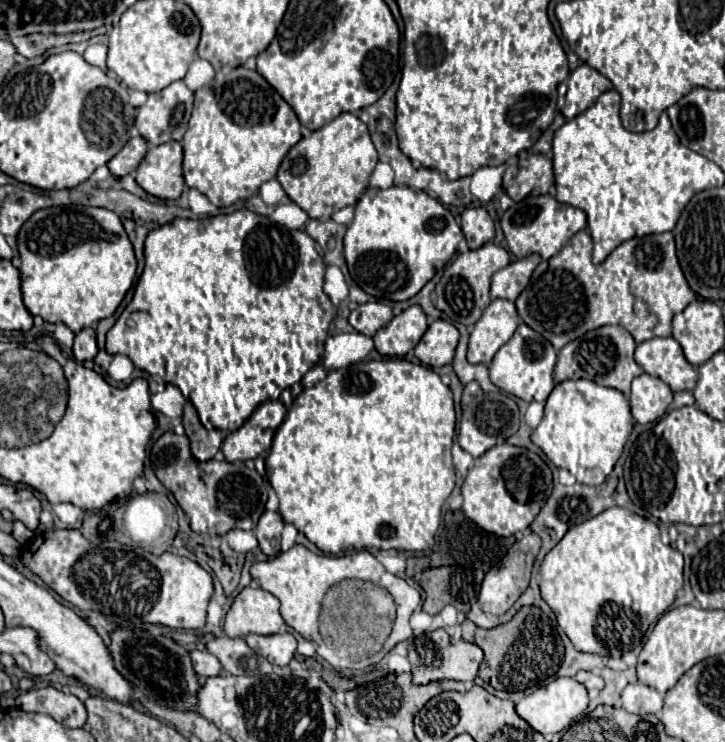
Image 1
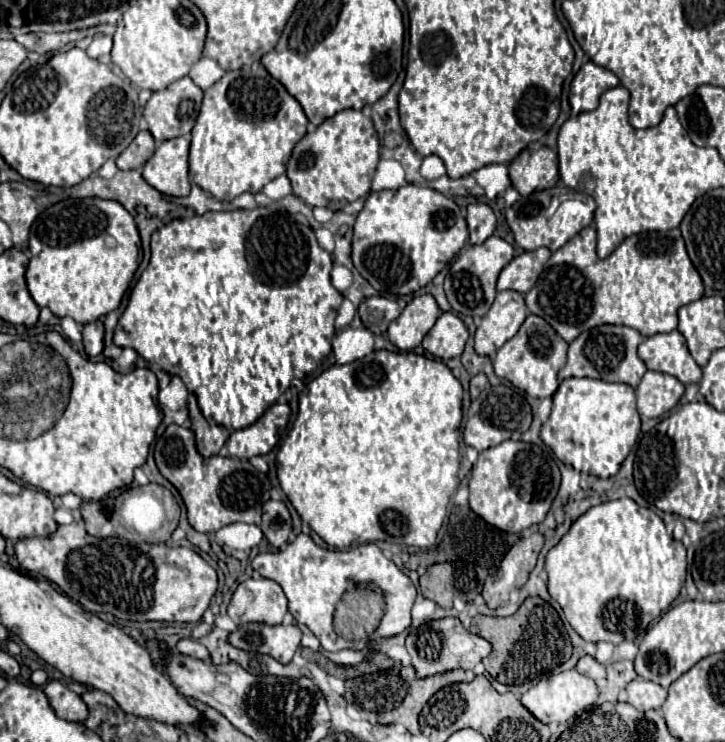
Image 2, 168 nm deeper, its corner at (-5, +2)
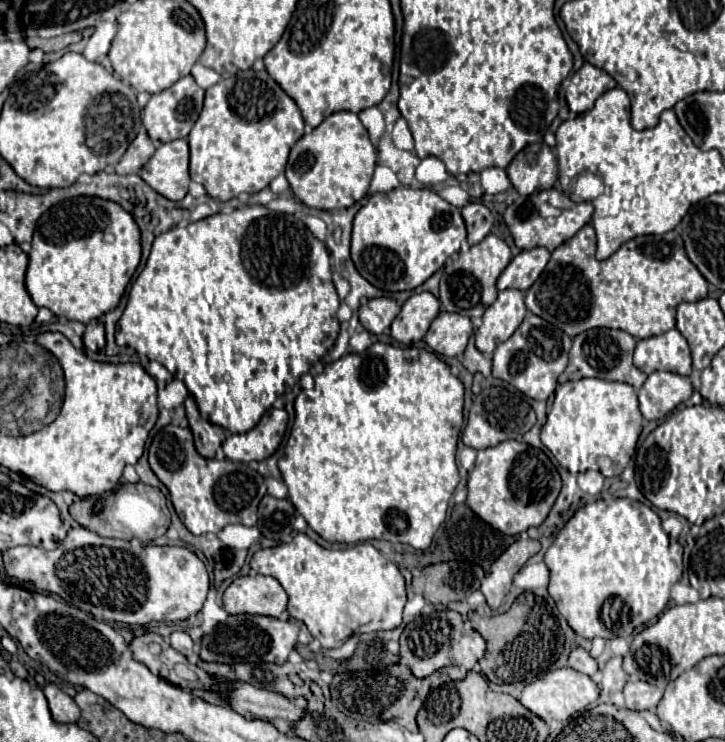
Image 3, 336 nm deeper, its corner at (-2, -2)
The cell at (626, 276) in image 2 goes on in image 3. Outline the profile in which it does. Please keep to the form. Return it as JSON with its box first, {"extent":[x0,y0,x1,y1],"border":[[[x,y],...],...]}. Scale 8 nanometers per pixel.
{"extent":[526,226,708,338],"border":[[[584,226],[574,238],[560,244],[540,274],[540,278],[526,292],[526,308],[550,322],[552,326],[566,332],[570,338],[586,332],[590,328],[620,328],[634,338],[650,338],[658,336],[676,326],[676,306],[684,302],[696,302],[708,296],[708,282],[696,270],[696,266],[688,260],[684,252],[684,242],[676,230],[666,232],[662,236],[636,236],[620,246],[608,260],[598,262],[594,258],[596,252],[596,236],[592,226]]]}

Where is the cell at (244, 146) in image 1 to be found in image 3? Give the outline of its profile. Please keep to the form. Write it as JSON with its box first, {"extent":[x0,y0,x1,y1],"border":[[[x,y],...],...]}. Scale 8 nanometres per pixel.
{"extent":[188,72,304,200],"border":[[[238,72],[236,76],[220,80],[206,90],[204,108],[188,134],[190,144],[190,178],[202,184],[208,196],[216,200],[232,200],[244,192],[256,194],[266,188],[278,174],[284,172],[290,148],[304,134],[304,118],[296,102],[268,76],[268,72]]]}

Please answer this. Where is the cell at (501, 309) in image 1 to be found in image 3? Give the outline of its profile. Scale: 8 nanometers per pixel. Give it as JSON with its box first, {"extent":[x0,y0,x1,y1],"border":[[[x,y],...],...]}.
{"extent":[474,290,526,356],"border":[[[502,290],[494,304],[490,304],[482,316],[482,326],[474,332],[476,348],[490,356],[494,348],[508,340],[522,324],[526,314],[524,296],[520,290]]]}

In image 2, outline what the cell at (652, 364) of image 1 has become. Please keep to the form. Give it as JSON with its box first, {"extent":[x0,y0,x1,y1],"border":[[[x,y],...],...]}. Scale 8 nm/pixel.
{"extent":[639,330,701,384],"border":[[[679,330],[645,338],[639,344],[639,358],[649,370],[671,374],[683,384],[697,384],[701,380],[701,368],[689,354],[685,336]]]}

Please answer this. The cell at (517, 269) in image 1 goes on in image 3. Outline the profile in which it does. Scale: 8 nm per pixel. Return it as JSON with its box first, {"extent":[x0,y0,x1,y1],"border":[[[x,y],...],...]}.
{"extent":[496,248,550,292],"border":[[[532,248],[520,252],[500,274],[496,284],[498,290],[516,288],[520,292],[526,292],[538,280],[548,260],[550,260],[550,252],[546,248]]]}

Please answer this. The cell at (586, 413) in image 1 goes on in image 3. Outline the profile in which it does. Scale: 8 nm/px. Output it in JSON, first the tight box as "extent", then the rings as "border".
{"extent":[540,378,642,478],"border":[[[582,378],[556,388],[556,398],[540,438],[562,468],[574,472],[598,470],[606,478],[612,478],[630,462],[640,432],[642,416],[632,386],[598,378]]]}

